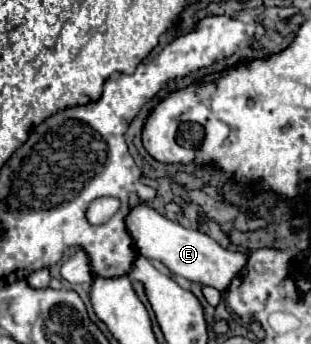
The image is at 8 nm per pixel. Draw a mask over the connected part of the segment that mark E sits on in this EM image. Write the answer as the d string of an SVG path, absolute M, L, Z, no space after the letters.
M139 203L129 209L129 215L125 217L125 225L129 235L133 237L133 243L139 251L139 255L147 259L157 259L161 261L169 271L201 285L211 285L219 291L225 291L231 279L245 267L247 255L223 249L217 241L213 241L209 235L197 231L197 229L187 229L179 223L173 223L165 219L161 213L151 209L145 203Z

